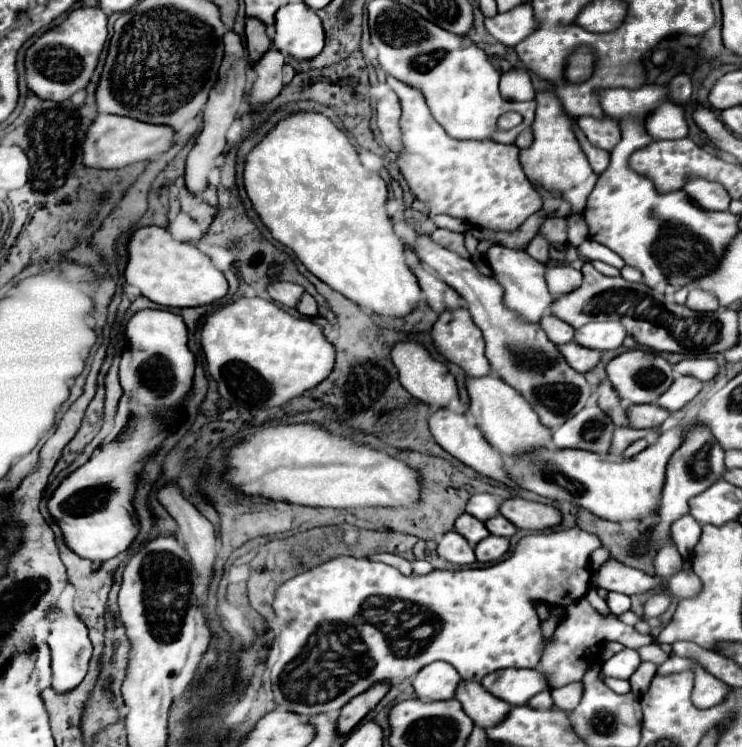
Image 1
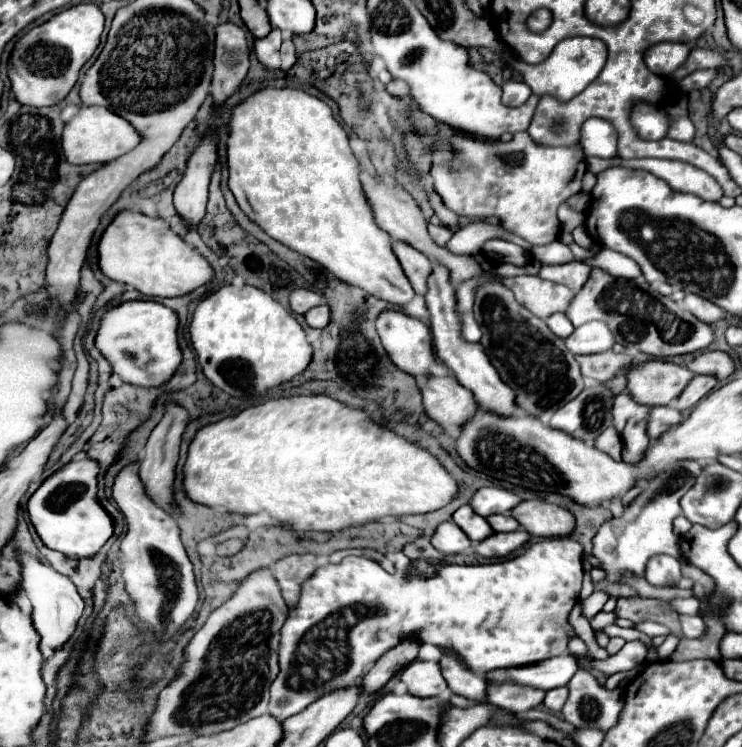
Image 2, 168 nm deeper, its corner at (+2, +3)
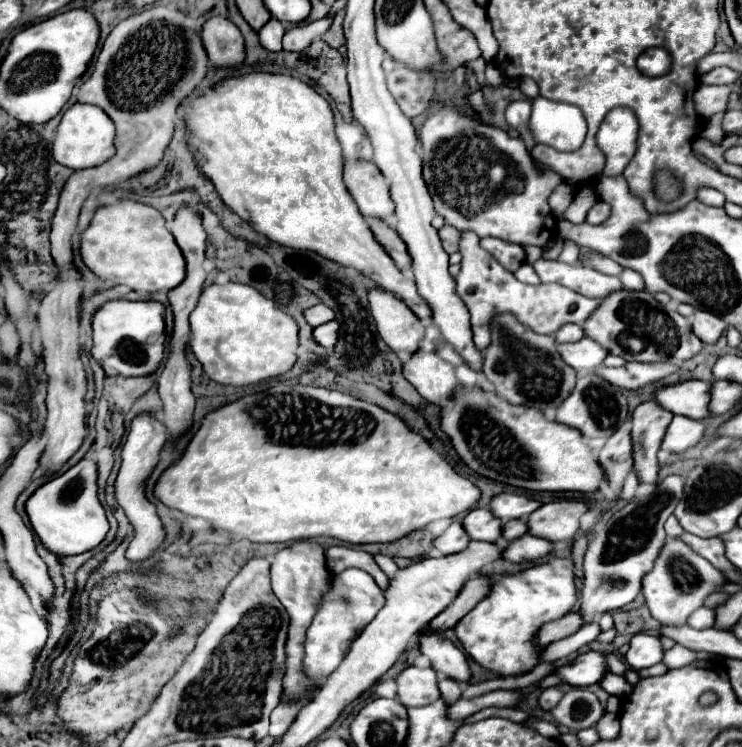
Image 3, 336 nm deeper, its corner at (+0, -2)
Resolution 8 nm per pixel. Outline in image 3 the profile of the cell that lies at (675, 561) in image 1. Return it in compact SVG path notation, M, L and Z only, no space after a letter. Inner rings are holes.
M666 538L654 568L642 578L642 592L652 616L660 624L686 624L688 616L696 608L704 606L704 600L718 592L726 582L724 574L684 544L682 538Z

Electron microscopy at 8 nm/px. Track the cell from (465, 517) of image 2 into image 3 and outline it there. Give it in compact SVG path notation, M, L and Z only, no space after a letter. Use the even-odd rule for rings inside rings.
M486 508L472 510L462 524L472 540L482 540L482 542L496 542L502 536L502 526L504 526L502 520L496 518Z

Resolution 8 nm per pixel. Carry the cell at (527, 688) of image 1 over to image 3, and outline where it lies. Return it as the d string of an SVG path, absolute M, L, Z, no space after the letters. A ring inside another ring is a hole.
M594 650L578 654L576 660L572 660L570 664L558 670L564 684L570 684L570 686L598 684L606 672L608 672L606 652L594 652Z

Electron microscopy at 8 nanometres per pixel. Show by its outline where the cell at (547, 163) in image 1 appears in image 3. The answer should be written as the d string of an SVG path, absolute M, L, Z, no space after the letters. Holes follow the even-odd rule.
M444 106L424 122L420 142L424 150L424 180L434 202L434 210L446 220L446 224L462 232L474 232L480 238L494 236L520 246L544 246L548 238L554 238L556 218L548 206L548 196L562 178L556 172L536 170L520 138L510 138L502 128L468 118L454 106Z

